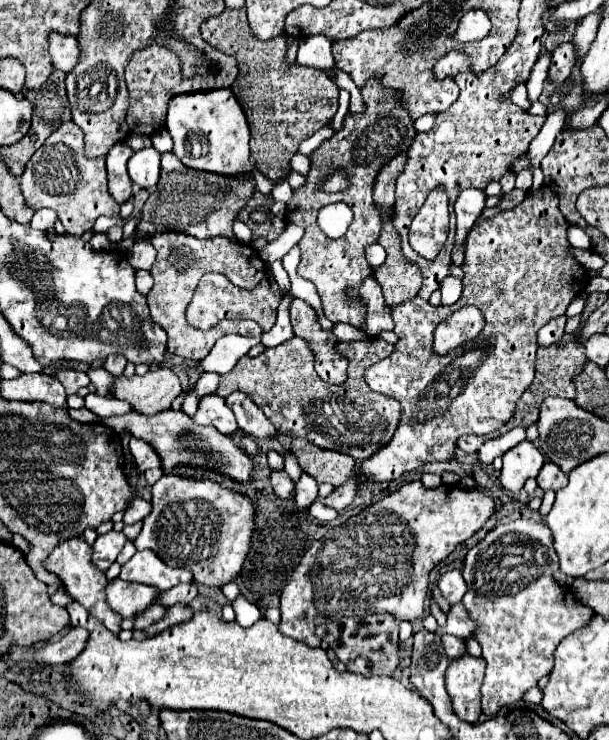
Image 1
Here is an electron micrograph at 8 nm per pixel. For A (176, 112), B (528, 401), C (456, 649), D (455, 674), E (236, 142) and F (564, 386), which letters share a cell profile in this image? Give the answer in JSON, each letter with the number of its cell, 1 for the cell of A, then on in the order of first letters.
{"A":1,"B":2,"C":3,"D":4,"E":1,"F":2}

